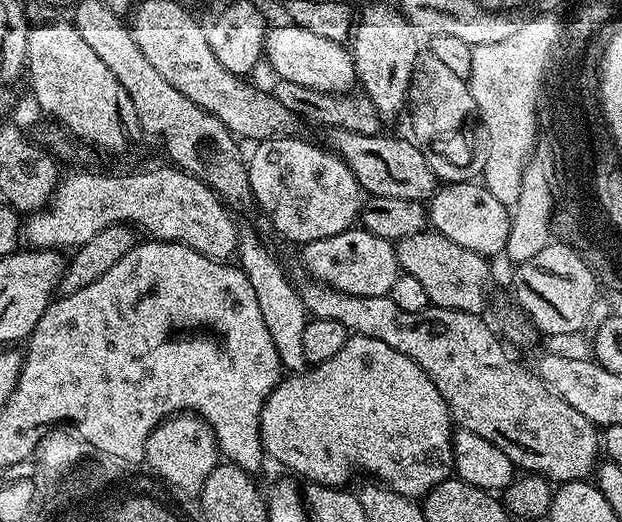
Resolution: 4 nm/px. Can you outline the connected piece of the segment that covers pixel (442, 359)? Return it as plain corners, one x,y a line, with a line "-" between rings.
305,278
299,284
301,301
312,319
331,318
333,322
343,322
343,326
355,336
370,336
387,342
399,354
407,354
435,382
439,394
449,407
449,414
464,431
487,438
518,469
526,473
537,473
550,482
569,480
588,481
594,475
602,451
598,425
592,424
575,406
567,406
559,394
555,394
537,377
532,367
524,368
517,360
509,357
510,349
481,321
475,312
434,308
432,306
411,312
395,306
388,296
356,296
335,290
318,280

